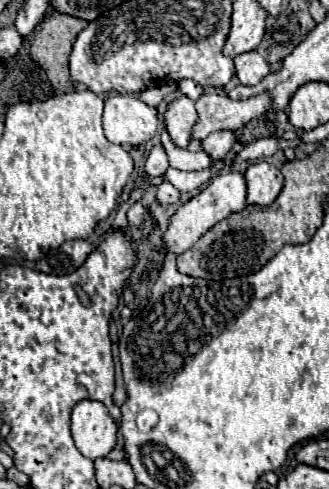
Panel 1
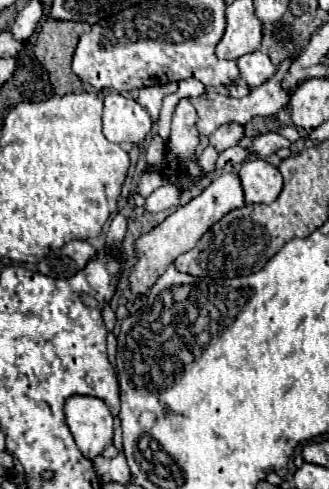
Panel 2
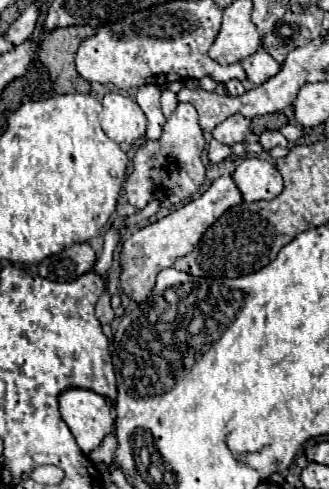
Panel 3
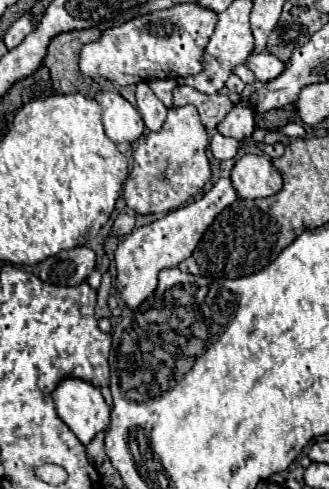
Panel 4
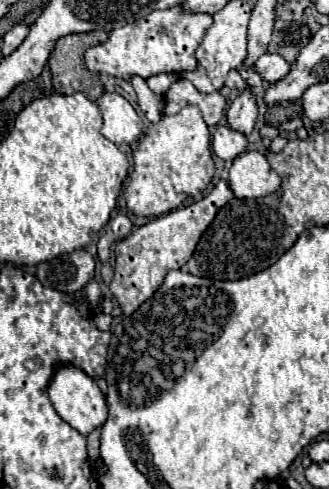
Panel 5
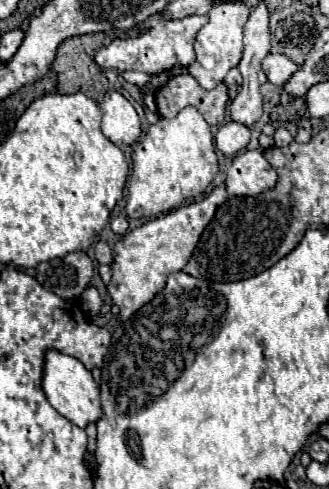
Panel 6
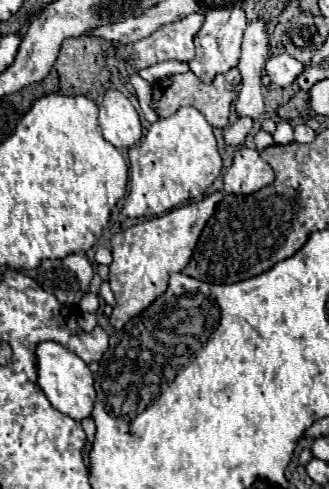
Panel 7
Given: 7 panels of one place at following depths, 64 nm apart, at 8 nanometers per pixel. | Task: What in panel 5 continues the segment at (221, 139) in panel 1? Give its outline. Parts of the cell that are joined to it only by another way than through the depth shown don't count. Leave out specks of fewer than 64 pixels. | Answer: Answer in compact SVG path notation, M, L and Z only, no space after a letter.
M246 90L230 104L230 108L226 112L226 126L234 132L250 136L250 132L254 130L254 124L256 124L256 116L258 116L256 102L254 102L252 94Z

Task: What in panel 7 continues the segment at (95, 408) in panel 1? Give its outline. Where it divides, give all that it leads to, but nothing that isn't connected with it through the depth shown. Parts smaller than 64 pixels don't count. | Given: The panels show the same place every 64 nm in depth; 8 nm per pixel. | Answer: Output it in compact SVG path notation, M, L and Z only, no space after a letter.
M42 342L36 348L36 360L38 360L38 386L44 390L50 404L70 416L76 422L82 422L92 416L94 402L96 402L96 390L94 390L94 378L90 368L70 350L56 342Z

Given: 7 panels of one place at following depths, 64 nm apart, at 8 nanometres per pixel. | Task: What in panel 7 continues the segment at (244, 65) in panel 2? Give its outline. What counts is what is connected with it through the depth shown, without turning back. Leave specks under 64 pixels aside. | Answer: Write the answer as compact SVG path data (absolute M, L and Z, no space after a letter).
M278 54L278 56L268 58L264 70L276 86L284 88L284 86L290 86L296 80L296 76L304 70L304 64L300 64L298 60L294 60L288 54Z

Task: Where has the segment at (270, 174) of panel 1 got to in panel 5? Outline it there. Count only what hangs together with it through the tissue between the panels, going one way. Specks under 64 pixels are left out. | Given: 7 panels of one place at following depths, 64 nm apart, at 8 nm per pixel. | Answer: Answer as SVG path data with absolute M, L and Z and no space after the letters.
M242 152L236 156L228 184L236 198L260 198L280 190L280 176L270 168L260 152Z

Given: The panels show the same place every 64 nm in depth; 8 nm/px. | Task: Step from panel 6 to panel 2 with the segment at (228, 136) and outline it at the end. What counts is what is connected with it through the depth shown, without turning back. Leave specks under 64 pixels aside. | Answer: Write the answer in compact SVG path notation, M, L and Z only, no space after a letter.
M212 146L204 148L204 152L200 152L200 154L194 156L194 160L196 160L200 169L204 173L212 172L212 170L214 170L214 162L216 162L216 158L218 158L218 152L216 152Z

